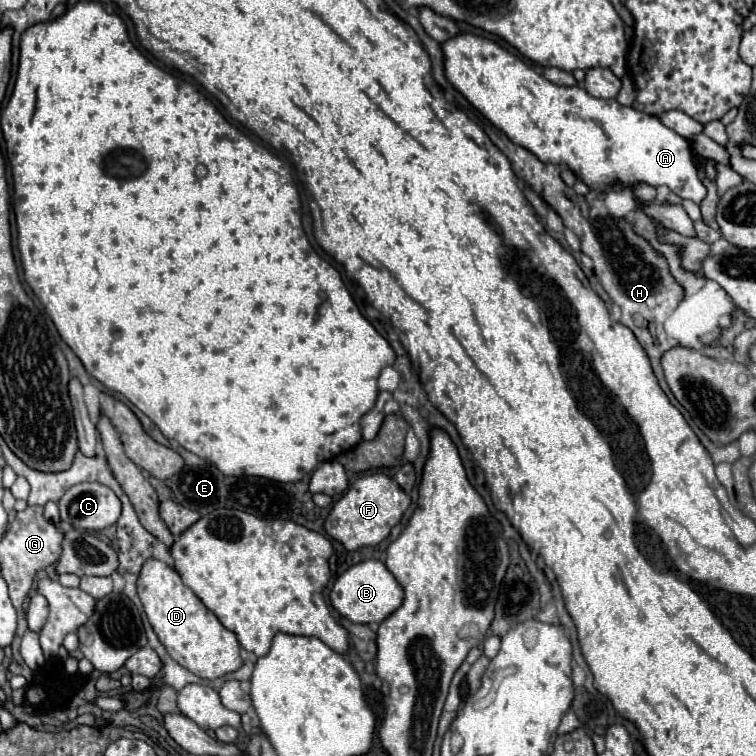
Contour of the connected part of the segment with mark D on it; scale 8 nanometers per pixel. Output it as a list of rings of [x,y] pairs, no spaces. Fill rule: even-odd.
[[[149,558],[137,578],[137,592],[143,602],[145,614],[159,636],[169,656],[183,668],[199,678],[219,678],[227,672],[235,672],[243,660],[239,658],[239,642],[217,616],[205,608],[205,604],[183,584],[179,574],[161,560]]]

